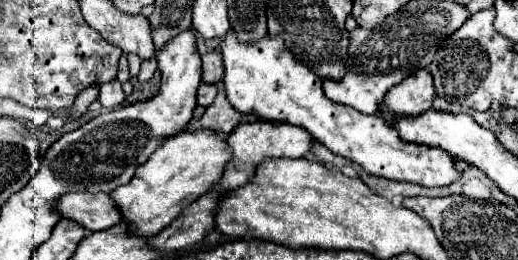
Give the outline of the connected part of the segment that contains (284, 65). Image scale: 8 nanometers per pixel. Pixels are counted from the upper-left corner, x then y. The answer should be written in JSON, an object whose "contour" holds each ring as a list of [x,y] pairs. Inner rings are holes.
{"contour":[[[229,31],[223,39],[221,53],[227,99],[239,113],[255,115],[265,121],[287,121],[289,125],[299,125],[335,155],[341,155],[351,163],[361,165],[367,173],[383,179],[409,181],[423,187],[443,187],[459,181],[461,171],[445,149],[405,143],[381,115],[363,115],[347,105],[327,99],[321,79],[303,63],[295,61],[281,37],[267,35],[257,45],[243,45],[237,43],[235,33]]]}

